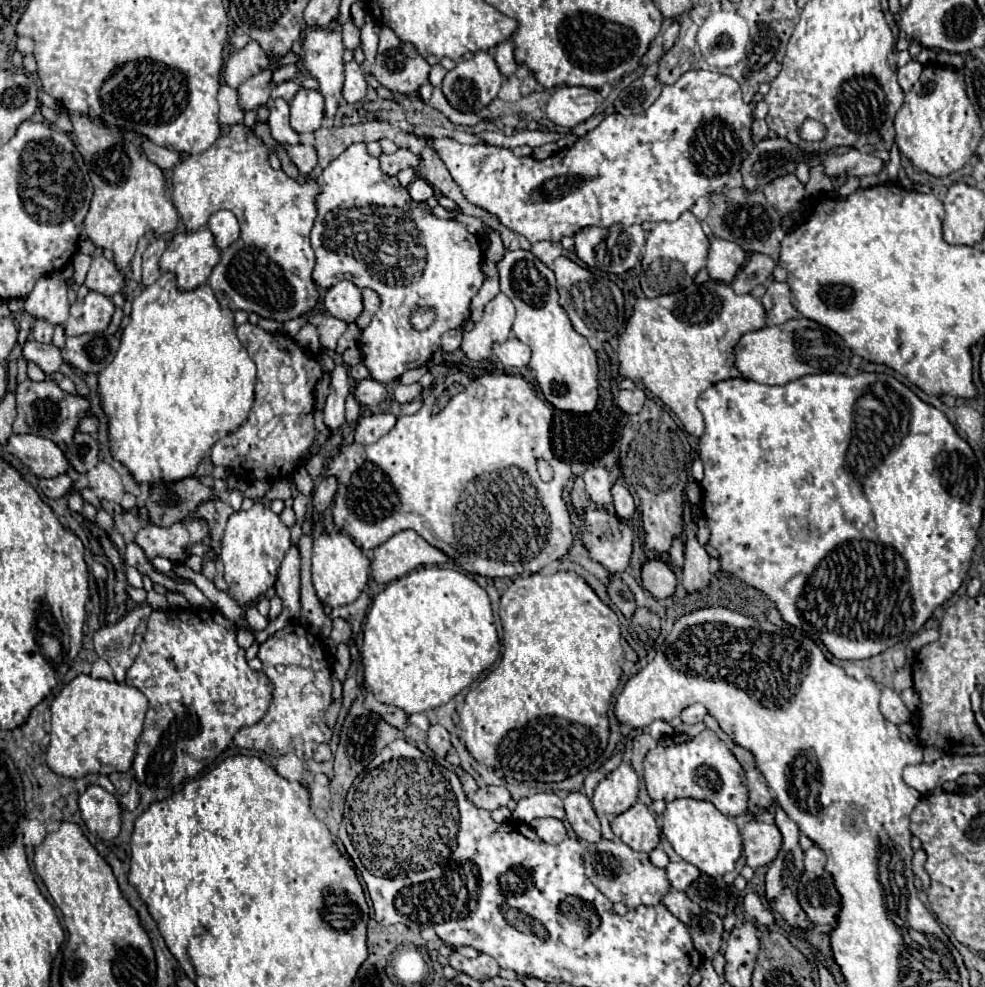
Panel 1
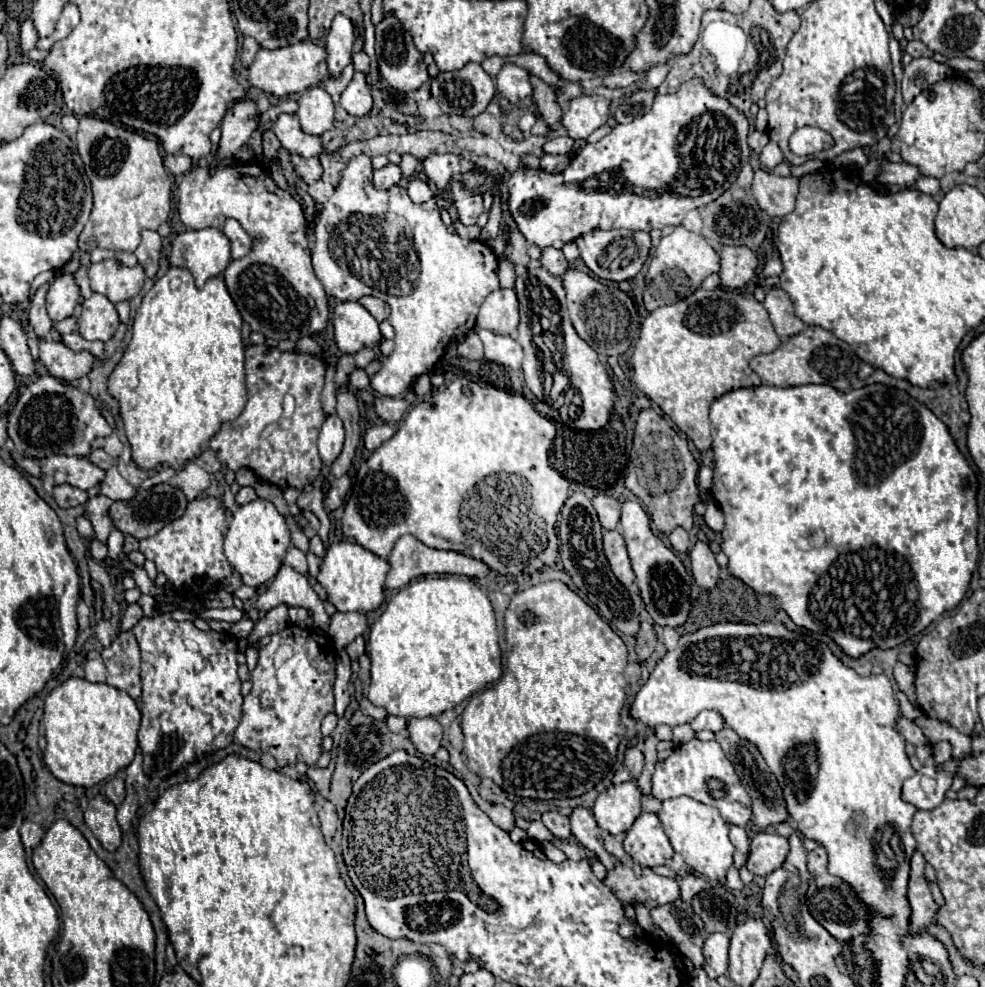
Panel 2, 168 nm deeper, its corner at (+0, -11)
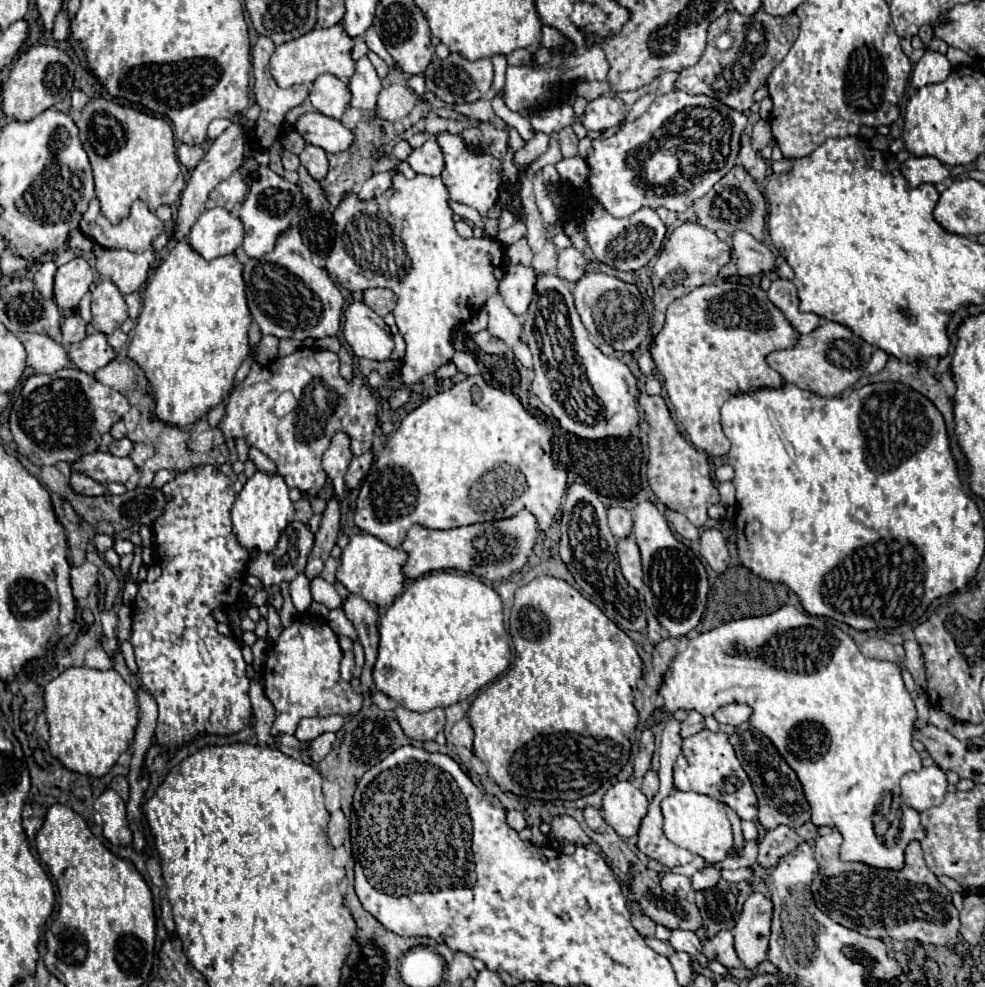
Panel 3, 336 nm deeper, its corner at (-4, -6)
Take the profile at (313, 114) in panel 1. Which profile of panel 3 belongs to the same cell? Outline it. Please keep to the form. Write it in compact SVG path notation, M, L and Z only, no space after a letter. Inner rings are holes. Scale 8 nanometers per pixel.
M328 73L320 75L310 87L312 105L320 113L334 117L334 119L342 117L344 109L350 105L350 99L352 99L352 95L348 91L348 85Z

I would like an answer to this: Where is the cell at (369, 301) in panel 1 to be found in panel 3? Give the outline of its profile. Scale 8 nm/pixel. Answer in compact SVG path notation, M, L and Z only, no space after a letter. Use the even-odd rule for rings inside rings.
M368 289L364 291L364 303L376 311L380 317L386 317L388 313L392 313L394 305L396 305L396 295L390 289Z

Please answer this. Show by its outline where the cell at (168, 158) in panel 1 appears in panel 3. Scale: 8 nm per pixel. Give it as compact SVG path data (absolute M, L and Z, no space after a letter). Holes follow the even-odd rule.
M188 143L178 145L178 159L186 169L194 169L202 157L204 149L200 145L188 145Z

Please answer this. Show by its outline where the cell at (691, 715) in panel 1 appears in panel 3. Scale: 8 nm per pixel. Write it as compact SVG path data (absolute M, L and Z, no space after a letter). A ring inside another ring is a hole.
M730 703L730 705L724 705L720 707L714 717L720 721L720 723L730 723L734 727L738 727L740 723L746 723L752 715L752 707L744 705L744 703Z

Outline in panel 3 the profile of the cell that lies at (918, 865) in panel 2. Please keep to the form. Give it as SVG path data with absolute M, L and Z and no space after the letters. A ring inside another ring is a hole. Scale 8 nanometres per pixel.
M832 831L816 839L816 861L820 865L818 881L812 883L816 907L836 923L854 929L866 937L918 941L936 947L954 947L960 943L958 909L952 905L952 893L928 869L918 841L908 843L904 851L904 867L900 871L884 871L866 863L840 861L838 849L842 835Z

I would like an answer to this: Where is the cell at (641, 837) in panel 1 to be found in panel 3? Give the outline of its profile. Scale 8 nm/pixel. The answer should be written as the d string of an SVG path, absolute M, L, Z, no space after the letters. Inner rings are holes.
M658 793L658 797L652 799L648 815L642 819L640 825L640 833L638 833L638 849L648 855L654 861L660 861L666 867L678 867L678 865L686 865L694 859L694 855L678 845L674 845L672 841L666 839L664 831L662 831L662 811L660 811L660 799L662 795Z

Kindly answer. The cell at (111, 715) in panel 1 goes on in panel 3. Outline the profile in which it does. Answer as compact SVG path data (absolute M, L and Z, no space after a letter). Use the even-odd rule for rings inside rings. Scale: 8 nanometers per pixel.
M70 667L44 687L44 701L50 727L50 753L70 771L102 777L116 765L120 753L126 751L134 739L134 729L138 725L138 699L116 669L98 671L90 667Z

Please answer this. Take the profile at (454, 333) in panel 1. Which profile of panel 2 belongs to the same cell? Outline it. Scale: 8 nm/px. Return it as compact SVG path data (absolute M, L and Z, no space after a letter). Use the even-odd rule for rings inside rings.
M468 332L466 340L458 346L458 356L460 358L468 358L468 360L482 360L484 358L482 342L474 332Z

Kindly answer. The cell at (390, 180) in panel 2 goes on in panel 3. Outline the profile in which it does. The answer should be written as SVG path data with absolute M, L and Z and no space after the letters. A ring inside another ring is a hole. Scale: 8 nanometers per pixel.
M376 173L376 175L372 175L368 181L364 181L364 185L358 189L356 197L358 197L360 201L374 199L374 197L382 195L390 185L392 185L392 175L390 175L390 173Z

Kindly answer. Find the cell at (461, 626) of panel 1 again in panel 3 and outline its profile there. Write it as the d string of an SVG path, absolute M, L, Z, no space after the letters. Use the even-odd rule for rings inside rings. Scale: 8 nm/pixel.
M440 570L432 571L414 579L412 583L406 585L404 593L398 595L394 599L394 603L386 609L386 613L380 617L378 621L378 629L380 629L380 649L378 649L378 659L376 659L376 665L374 665L374 685L378 691L386 693L390 699L394 699L398 705L410 709L410 711L416 711L416 713L426 713L430 709L436 709L436 707L448 707L448 705L454 705L462 699L466 699L468 695L472 695L474 691L482 689L484 685L488 685L490 681L494 681L498 675L502 675L508 665L510 665L510 635L508 631L504 629L504 621L502 621L502 601L498 597L498 593L484 585L478 577L472 577L472 575L464 575L464 572L458 570Z

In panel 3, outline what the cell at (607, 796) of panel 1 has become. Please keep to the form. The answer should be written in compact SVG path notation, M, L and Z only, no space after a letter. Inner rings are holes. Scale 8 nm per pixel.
M618 781L604 795L602 817L622 839L638 835L640 821L648 813L648 799L636 783Z

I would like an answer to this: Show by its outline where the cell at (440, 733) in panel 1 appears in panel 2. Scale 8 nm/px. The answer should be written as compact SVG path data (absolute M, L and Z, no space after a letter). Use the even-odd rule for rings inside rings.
M412 718L408 722L410 740L424 756L434 756L442 742L442 726L436 718Z

